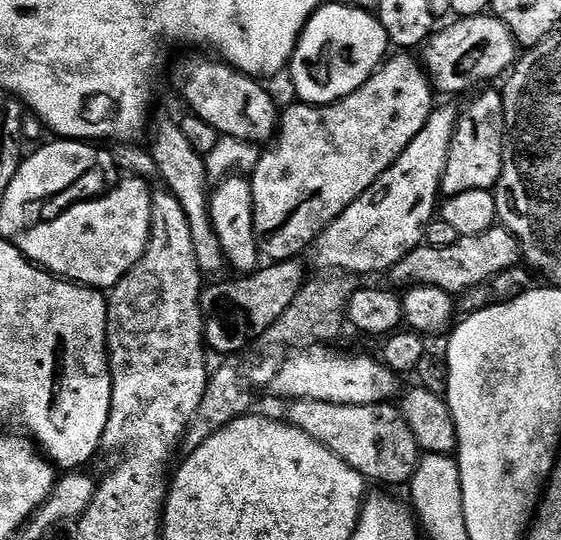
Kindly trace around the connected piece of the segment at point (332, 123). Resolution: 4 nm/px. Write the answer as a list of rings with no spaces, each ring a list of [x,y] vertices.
[[[396,54],[396,57],[394,56],[385,59],[384,63],[373,72],[372,77],[365,84],[358,90],[354,90],[354,94],[350,94],[346,98],[335,100],[332,104],[295,102],[296,104],[290,105],[285,112],[283,109],[282,115],[278,120],[278,131],[271,141],[270,147],[261,151],[258,166],[250,173],[252,193],[254,194],[254,234],[256,235],[256,244],[260,248],[261,257],[267,258],[272,262],[277,260],[295,260],[301,255],[300,251],[303,248],[311,249],[327,227],[334,223],[355,199],[361,198],[362,194],[365,194],[366,190],[370,189],[370,186],[378,181],[378,178],[382,177],[382,174],[385,174],[386,170],[390,170],[394,166],[399,156],[417,137],[418,132],[426,126],[427,119],[430,118],[434,109],[432,81],[428,79],[428,73],[423,63],[417,57],[416,60],[412,57],[415,55]]]

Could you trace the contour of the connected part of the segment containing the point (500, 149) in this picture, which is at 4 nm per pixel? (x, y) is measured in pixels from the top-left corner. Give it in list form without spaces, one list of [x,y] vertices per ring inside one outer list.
[[[492,90],[481,91],[481,96],[470,101],[468,109],[463,109],[456,119],[440,184],[445,197],[466,194],[466,190],[492,190],[500,180],[504,165],[504,97],[499,91],[488,91]]]

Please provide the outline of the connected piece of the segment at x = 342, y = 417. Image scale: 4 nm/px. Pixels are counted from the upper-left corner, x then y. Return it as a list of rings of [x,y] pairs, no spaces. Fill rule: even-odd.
[[[293,400],[287,405],[287,423],[293,424],[302,434],[310,434],[314,442],[326,446],[342,462],[346,462],[354,470],[358,470],[364,476],[365,481],[377,480],[380,484],[404,484],[411,481],[414,470],[421,458],[420,447],[406,426],[404,416],[395,403],[367,404],[366,406],[354,406],[350,402],[322,402],[321,400]]]

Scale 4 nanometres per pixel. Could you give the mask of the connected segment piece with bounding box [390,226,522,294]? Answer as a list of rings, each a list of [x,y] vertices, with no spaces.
[[[494,226],[477,236],[462,236],[452,246],[419,246],[391,268],[390,277],[403,286],[434,286],[453,294],[462,294],[482,282],[492,280],[507,268],[517,267],[522,257],[518,242],[502,226]]]

